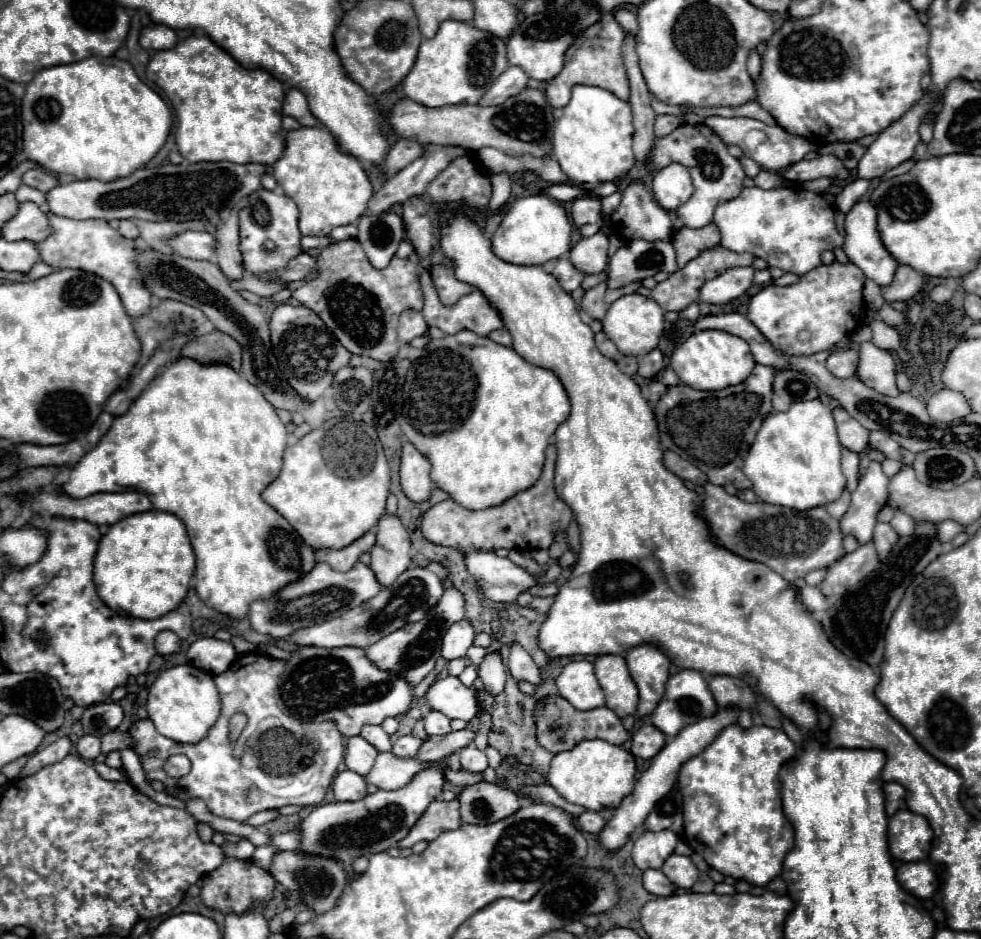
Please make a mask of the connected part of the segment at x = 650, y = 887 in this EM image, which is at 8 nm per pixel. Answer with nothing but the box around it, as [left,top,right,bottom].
[644,869,676,897]

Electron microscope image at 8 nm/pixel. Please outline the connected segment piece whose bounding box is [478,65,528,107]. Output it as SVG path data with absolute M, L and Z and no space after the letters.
M512 65L502 75L498 75L498 79L492 83L490 91L486 91L486 95L482 95L478 105L482 105L482 107L502 105L508 97L522 93L526 89L526 83L528 83L528 75L522 71L522 67Z

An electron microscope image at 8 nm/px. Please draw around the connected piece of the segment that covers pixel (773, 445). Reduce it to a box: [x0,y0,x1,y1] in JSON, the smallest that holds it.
[742,399,846,511]

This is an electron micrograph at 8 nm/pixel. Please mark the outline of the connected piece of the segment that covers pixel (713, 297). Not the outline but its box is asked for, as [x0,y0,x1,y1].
[700,267,754,305]

